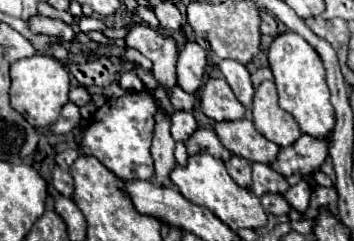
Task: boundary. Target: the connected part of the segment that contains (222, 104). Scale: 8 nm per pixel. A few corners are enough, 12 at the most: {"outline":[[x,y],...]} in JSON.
{"outline":[[224,78],[206,80],[202,112],[216,122],[246,118]]}

